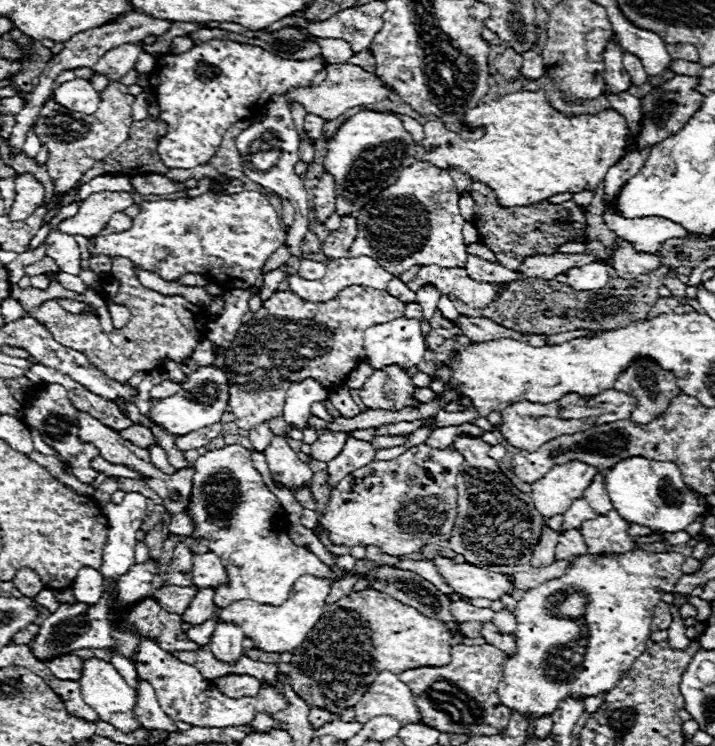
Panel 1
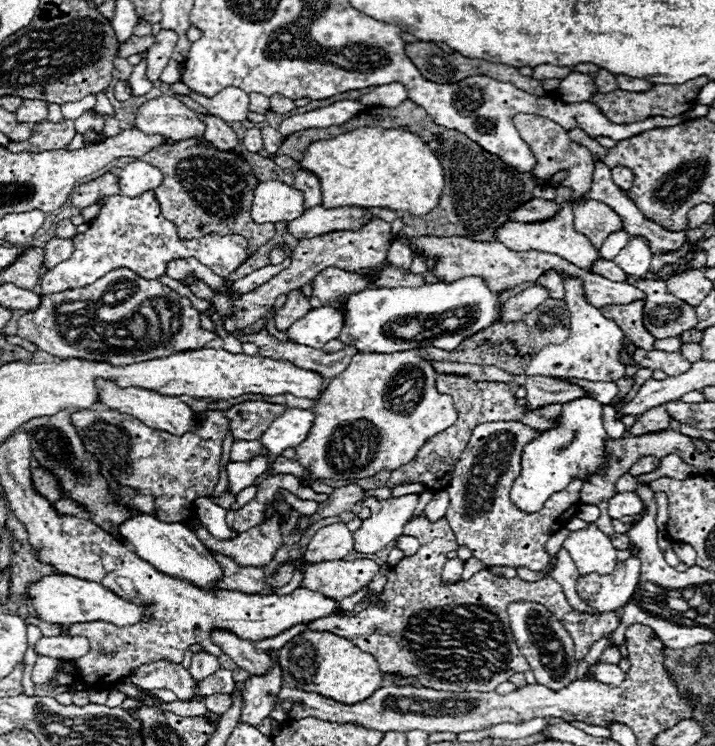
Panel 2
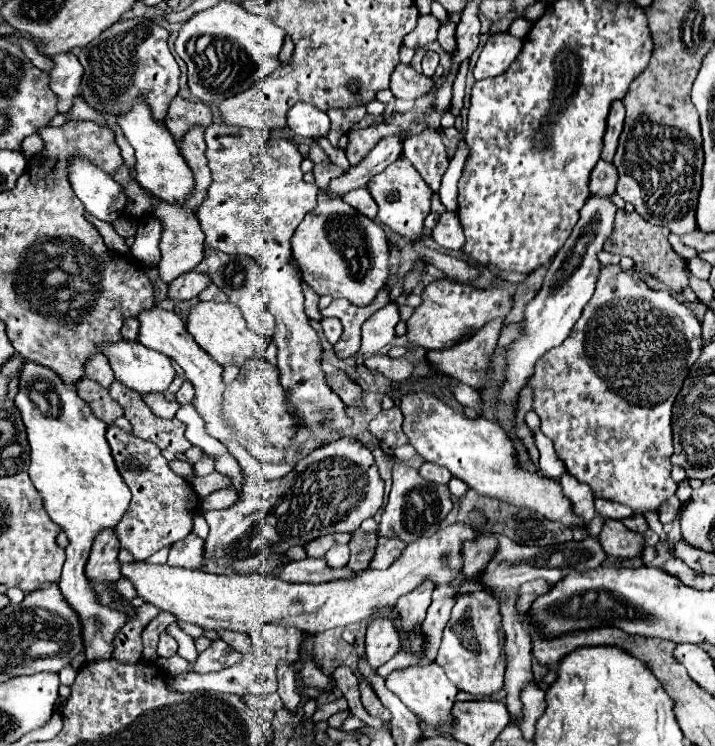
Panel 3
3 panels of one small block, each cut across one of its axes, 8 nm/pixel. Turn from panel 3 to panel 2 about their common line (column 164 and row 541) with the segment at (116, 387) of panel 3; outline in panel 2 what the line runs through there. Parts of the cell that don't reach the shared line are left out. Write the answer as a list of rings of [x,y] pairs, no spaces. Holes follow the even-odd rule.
[[[418,516],[404,526],[404,534],[418,538],[420,550],[414,556],[400,560],[390,570],[376,606],[370,606],[356,616],[336,614],[308,624],[312,630],[326,630],[336,636],[344,636],[364,652],[372,652],[382,674],[410,674],[418,678],[418,684],[435,690],[490,692],[512,674],[530,670],[510,634],[510,620],[506,612],[508,602],[532,600],[544,604],[570,632],[578,660],[586,656],[588,648],[596,640],[616,630],[620,624],[616,612],[576,612],[568,604],[560,584],[548,576],[538,582],[524,582],[520,578],[498,578],[488,570],[482,570],[470,580],[444,584],[442,569],[446,554],[452,550],[452,544],[458,544],[446,518],[430,522],[426,516]]]

